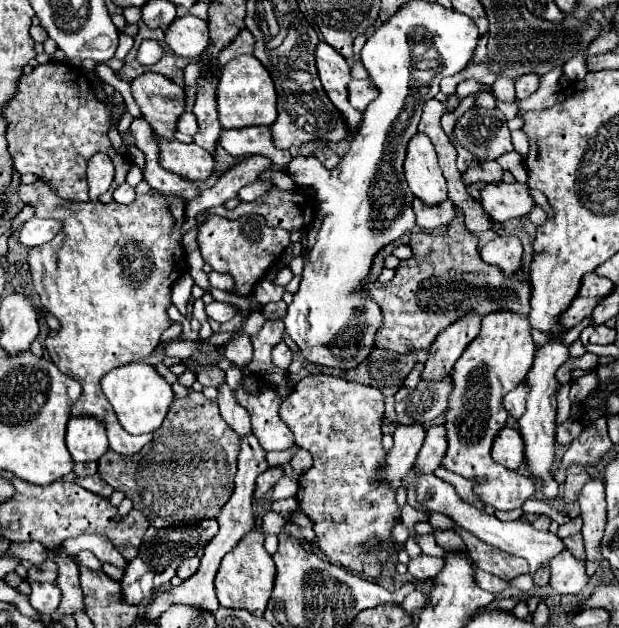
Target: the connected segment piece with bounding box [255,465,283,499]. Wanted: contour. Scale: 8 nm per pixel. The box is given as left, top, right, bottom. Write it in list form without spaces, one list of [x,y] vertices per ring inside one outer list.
[[[277,465],[277,467],[271,467],[267,469],[263,475],[259,475],[257,479],[257,491],[255,491],[255,499],[261,499],[265,497],[265,493],[283,477],[283,467]]]

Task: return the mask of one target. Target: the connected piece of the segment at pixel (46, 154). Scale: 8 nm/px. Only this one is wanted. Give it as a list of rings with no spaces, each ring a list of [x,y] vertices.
[[[49,61],[45,65],[37,65],[31,75],[23,75],[19,81],[19,93],[7,103],[5,107],[5,117],[9,121],[7,127],[7,141],[9,141],[9,151],[15,161],[15,171],[17,173],[31,173],[39,177],[41,181],[47,181],[49,187],[67,201],[89,201],[87,195],[87,179],[85,179],[85,169],[93,153],[103,151],[109,155],[109,159],[115,165],[115,179],[111,183],[111,191],[117,189],[119,185],[125,183],[125,177],[131,169],[131,157],[121,155],[109,139],[109,127],[119,125],[119,119],[127,113],[127,105],[113,105],[111,101],[99,101],[95,95],[95,89],[89,81],[89,77],[79,71],[75,65],[65,63],[65,61]]]

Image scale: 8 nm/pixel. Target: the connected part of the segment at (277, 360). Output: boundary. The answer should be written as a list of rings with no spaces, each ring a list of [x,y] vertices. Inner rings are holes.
[[[281,341],[273,347],[271,359],[273,359],[273,365],[275,365],[275,367],[289,369],[289,365],[291,365],[291,349],[285,345],[284,341]]]

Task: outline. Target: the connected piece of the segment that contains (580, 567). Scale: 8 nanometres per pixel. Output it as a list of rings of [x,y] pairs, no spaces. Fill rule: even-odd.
[[[563,551],[557,555],[551,563],[551,579],[549,585],[557,593],[579,593],[587,585],[587,575],[585,575],[585,565],[577,561],[571,551]]]

